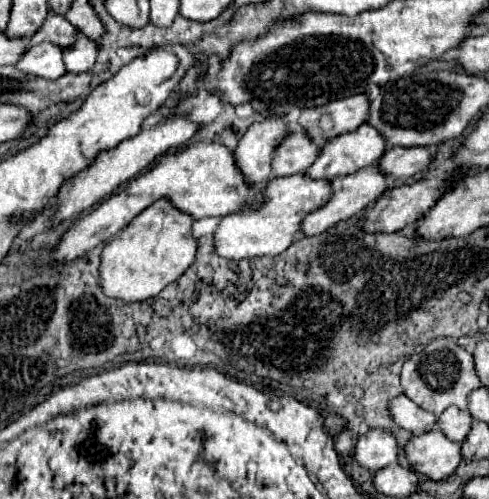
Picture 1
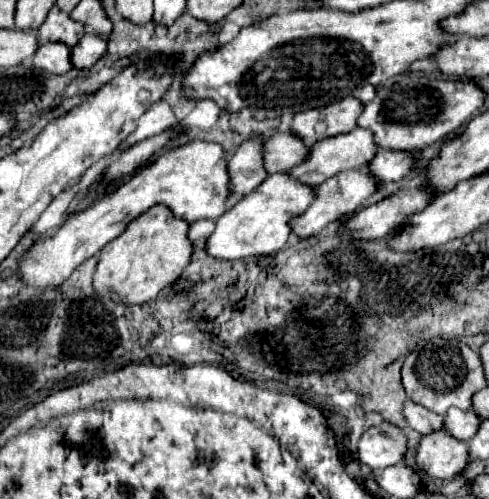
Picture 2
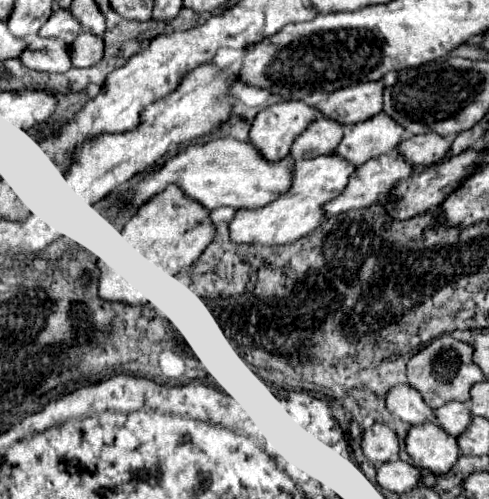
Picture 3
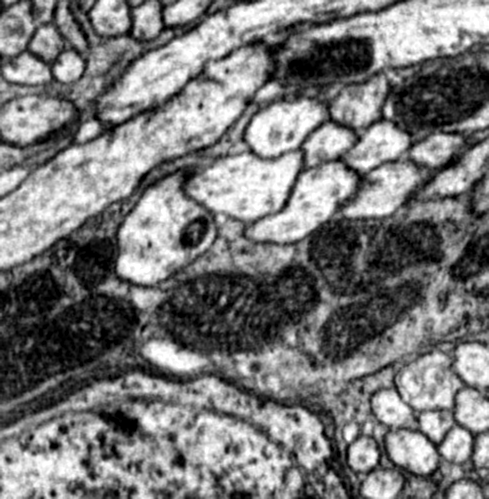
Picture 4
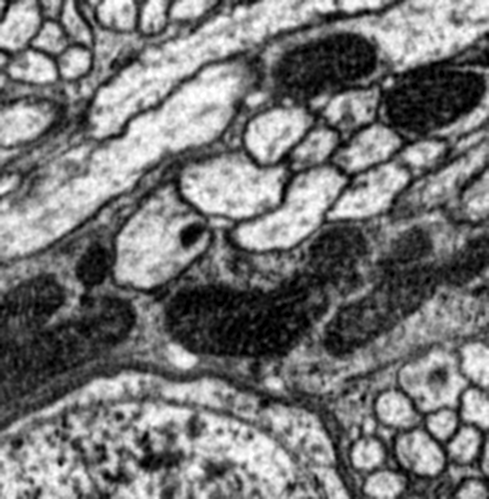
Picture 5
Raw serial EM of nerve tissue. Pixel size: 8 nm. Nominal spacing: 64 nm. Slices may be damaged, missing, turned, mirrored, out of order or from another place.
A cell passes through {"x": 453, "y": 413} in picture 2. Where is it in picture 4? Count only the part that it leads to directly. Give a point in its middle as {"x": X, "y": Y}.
{"x": 436, "y": 425}

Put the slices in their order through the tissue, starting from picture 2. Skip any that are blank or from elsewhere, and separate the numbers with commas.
2, 1, 3, 5, 4

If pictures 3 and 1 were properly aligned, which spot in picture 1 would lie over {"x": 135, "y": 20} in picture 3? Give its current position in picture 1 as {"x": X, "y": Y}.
{"x": 126, "y": 29}

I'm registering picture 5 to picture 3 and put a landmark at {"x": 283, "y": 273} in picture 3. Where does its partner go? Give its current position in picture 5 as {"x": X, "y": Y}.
{"x": 276, "y": 281}

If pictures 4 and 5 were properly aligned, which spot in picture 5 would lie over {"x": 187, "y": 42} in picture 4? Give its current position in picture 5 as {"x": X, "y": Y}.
{"x": 187, "y": 42}

